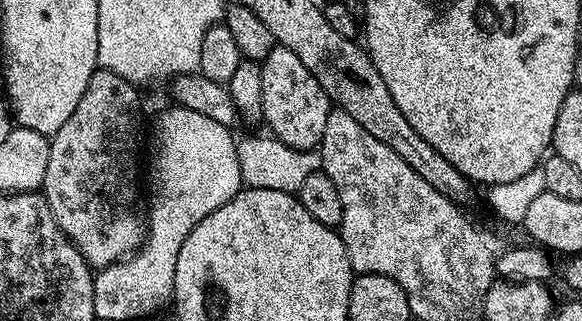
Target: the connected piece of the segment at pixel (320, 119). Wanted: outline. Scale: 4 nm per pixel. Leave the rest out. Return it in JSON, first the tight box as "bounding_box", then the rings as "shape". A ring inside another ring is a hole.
{"bounding_box":[260,46,334,152],"shape":[[[275,46],[260,64],[262,70],[262,120],[268,123],[267,131],[286,146],[303,152],[319,149],[322,134],[326,134],[326,118],[334,107],[326,90],[318,86],[318,78],[302,66],[298,54],[289,48]]]}

